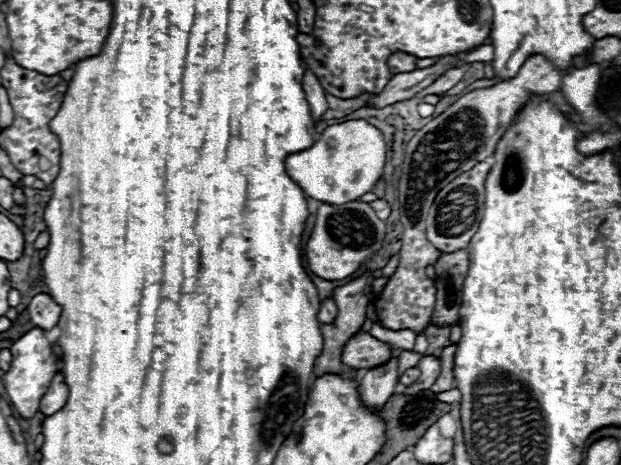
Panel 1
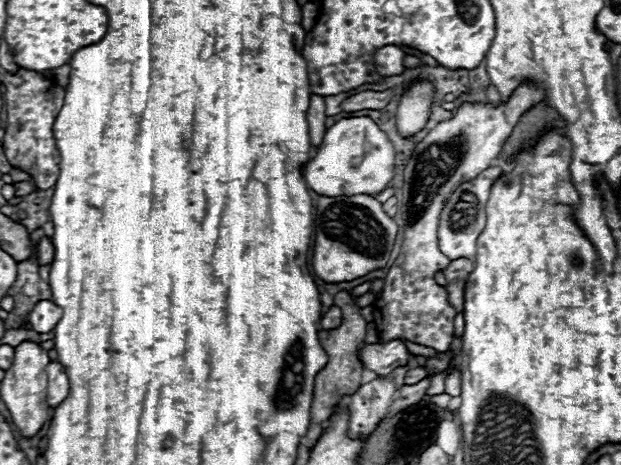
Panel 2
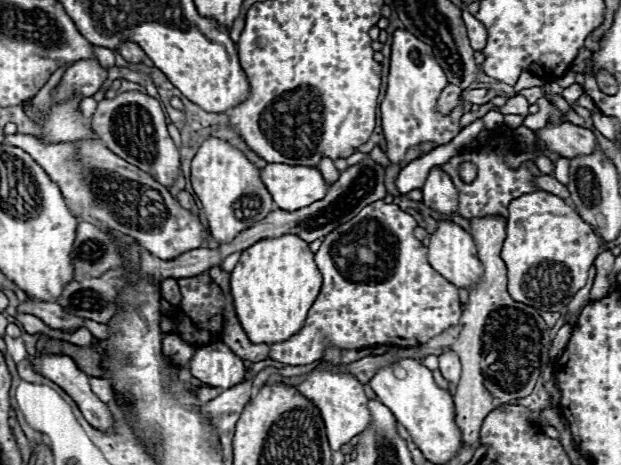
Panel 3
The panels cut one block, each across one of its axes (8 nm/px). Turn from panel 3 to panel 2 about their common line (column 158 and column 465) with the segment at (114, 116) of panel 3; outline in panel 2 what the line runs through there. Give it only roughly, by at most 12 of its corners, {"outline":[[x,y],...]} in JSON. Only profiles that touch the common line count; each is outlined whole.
{"outline":[[542,98],[464,102],[404,168],[402,252],[374,324],[438,352],[458,312],[436,272],[444,202],[492,164]]}

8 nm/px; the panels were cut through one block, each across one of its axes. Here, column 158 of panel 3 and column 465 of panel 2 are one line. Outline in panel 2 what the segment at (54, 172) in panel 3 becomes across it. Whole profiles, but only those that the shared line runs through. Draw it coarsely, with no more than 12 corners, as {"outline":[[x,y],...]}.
{"outline":[[500,166],[462,184],[440,216],[438,246],[476,258]]}

